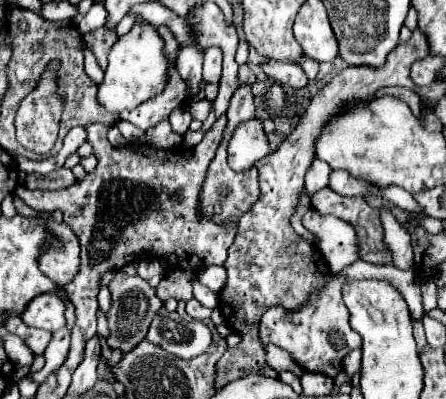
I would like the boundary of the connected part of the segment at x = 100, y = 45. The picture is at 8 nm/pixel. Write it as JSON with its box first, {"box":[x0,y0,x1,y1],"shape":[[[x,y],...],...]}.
{"box":[83,26,119,70],"shape":[[[103,26],[103,28],[97,28],[97,30],[87,32],[83,38],[85,38],[87,46],[93,50],[93,54],[95,54],[95,58],[97,58],[99,66],[105,70],[105,68],[107,68],[107,54],[109,54],[111,46],[115,44],[115,40],[117,40],[119,36],[113,34],[111,28]]]}

